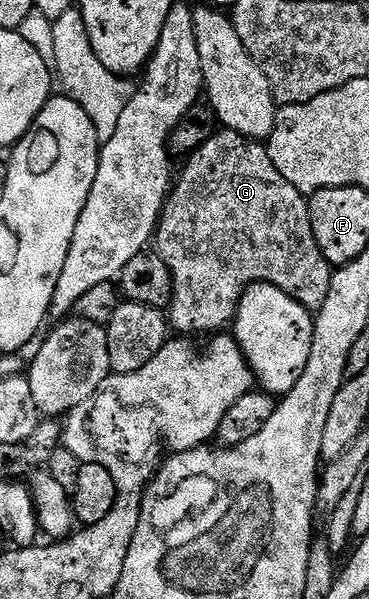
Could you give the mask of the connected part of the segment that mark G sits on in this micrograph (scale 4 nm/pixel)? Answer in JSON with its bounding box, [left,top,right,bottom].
[155,130,334,334]

